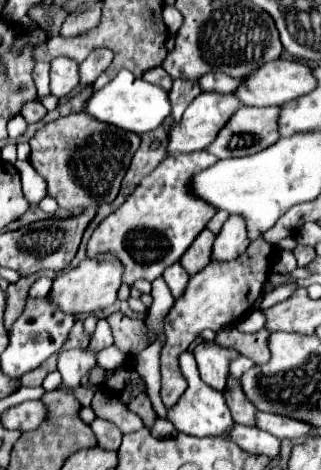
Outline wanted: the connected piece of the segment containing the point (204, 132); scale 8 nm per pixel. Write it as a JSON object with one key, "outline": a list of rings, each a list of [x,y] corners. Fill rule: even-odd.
{"outline":[[[202,91],[184,111],[182,121],[172,125],[170,131],[170,145],[168,151],[180,151],[180,153],[192,153],[192,151],[202,151],[206,149],[218,135],[220,127],[224,127],[224,123],[228,123],[228,119],[236,113],[236,109],[240,107],[240,101],[236,99],[234,93],[216,93],[216,91]]]}

